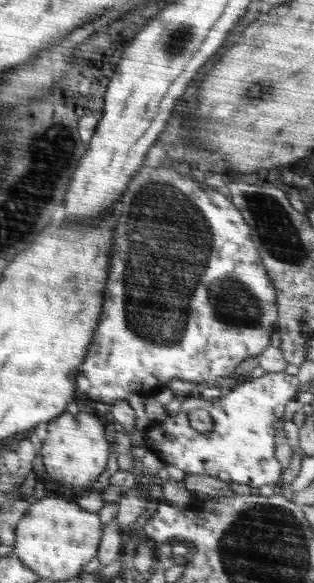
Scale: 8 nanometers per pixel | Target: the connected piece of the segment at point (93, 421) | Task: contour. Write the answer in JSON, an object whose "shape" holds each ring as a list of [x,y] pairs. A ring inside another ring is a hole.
{"shape":[[[67,411],[48,422],[47,440],[38,446],[41,446],[45,473],[60,492],[77,494],[103,480],[103,472],[111,468],[113,432],[108,430],[108,426],[107,421],[100,420],[96,412],[82,411],[77,415]]]}

